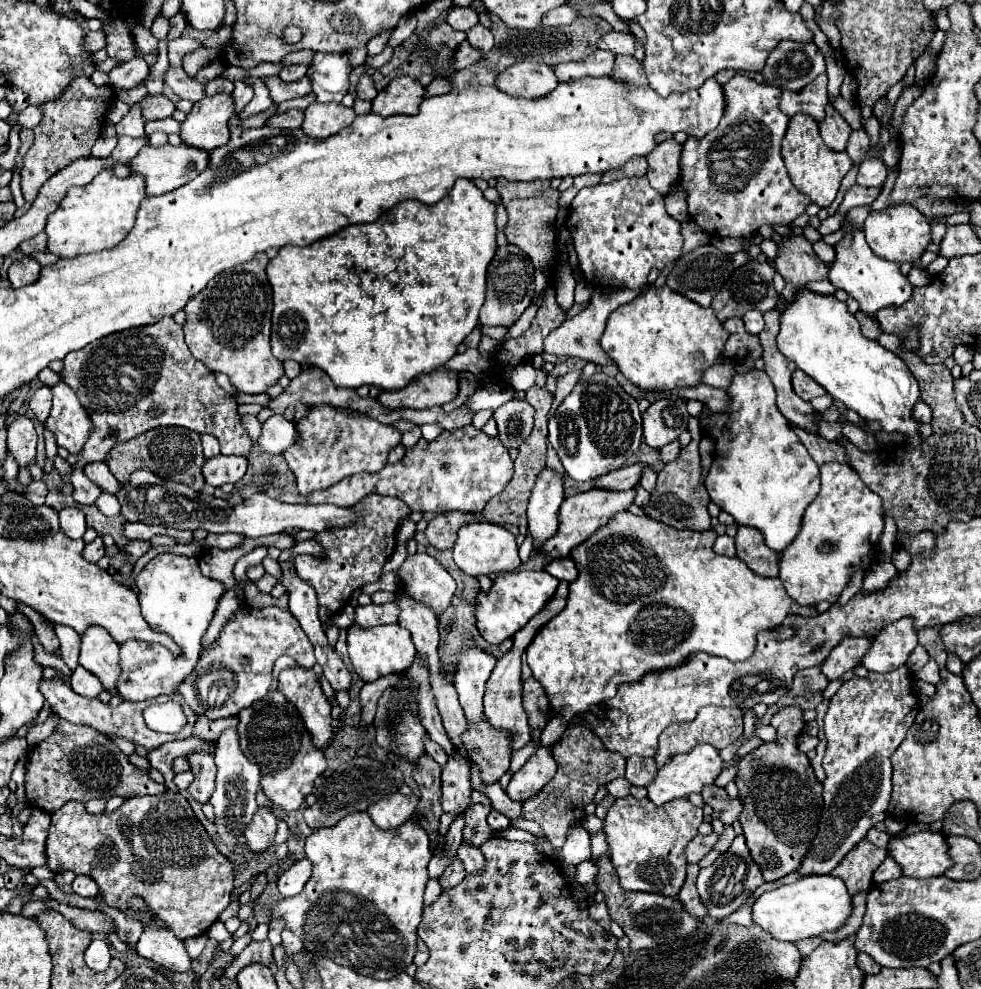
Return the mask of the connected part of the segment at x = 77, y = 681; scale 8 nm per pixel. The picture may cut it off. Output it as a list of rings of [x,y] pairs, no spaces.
[[[77,666],[77,670],[71,674],[69,686],[73,688],[73,692],[77,692],[77,694],[81,694],[85,698],[97,698],[99,692],[103,690],[97,676],[93,676],[91,672],[85,672],[83,666]]]

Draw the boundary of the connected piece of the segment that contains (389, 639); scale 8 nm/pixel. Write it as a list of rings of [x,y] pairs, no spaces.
[[[399,624],[375,626],[375,628],[365,628],[365,630],[359,626],[351,626],[347,630],[347,646],[349,646],[351,664],[355,672],[359,674],[359,678],[365,682],[373,682],[385,674],[405,672],[409,664],[415,660],[415,648],[413,648],[411,636]]]

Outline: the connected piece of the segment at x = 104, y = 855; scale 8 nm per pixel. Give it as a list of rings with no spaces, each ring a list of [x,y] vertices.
[[[165,790],[163,794],[157,794],[157,796],[137,796],[137,798],[129,798],[129,800],[125,800],[125,802],[121,804],[121,808],[117,808],[113,814],[87,814],[87,810],[85,810],[85,806],[83,806],[81,802],[69,802],[69,804],[65,804],[63,808],[59,808],[57,812],[51,814],[51,826],[49,826],[49,830],[47,830],[45,854],[47,854],[47,868],[49,868],[51,872],[71,870],[71,872],[75,872],[75,874],[85,874],[85,876],[93,878],[93,880],[97,882],[97,886],[99,886],[101,898],[103,898],[105,904],[111,906],[111,908],[117,908],[117,910],[121,910],[121,912],[127,912],[129,900],[131,900],[133,896],[143,898],[143,900],[147,902],[151,914],[153,914],[155,918],[159,918],[165,928],[173,930],[179,940],[207,934],[207,930],[213,926],[213,922],[219,918],[219,914],[229,906],[231,892],[233,892],[233,888],[235,888],[235,886],[233,886],[233,876],[235,876],[235,874],[233,874],[233,864],[229,862],[227,856],[223,856],[223,854],[215,848],[215,844],[211,842],[207,830],[203,828],[203,824],[197,820],[195,812],[191,810],[187,798],[185,798],[183,794],[171,792],[171,790]]]

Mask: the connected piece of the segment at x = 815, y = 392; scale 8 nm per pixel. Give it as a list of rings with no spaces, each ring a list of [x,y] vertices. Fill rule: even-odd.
[[[795,370],[795,374],[793,374],[793,390],[795,390],[795,394],[799,396],[799,398],[803,398],[803,400],[811,400],[811,398],[815,398],[815,396],[823,396],[825,394],[825,390],[813,380],[813,378],[809,378],[805,372],[801,372],[801,370]]]

